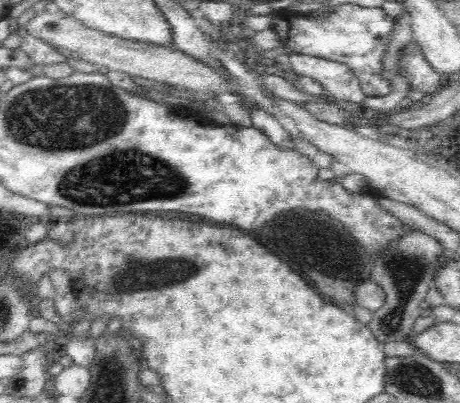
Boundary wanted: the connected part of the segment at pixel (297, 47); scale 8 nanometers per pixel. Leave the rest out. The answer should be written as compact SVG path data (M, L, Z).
M335 2L330 7L330 12L326 16L319 16L306 12L295 12L288 8L274 10L274 20L272 20L273 33L278 37L279 44L290 48L293 53L301 55L310 55L326 60L346 65L358 81L360 88L363 90L364 96L386 96L392 87L386 79L382 79L378 72L382 68L382 54L386 48L386 42L394 29L394 17L386 15L381 7L378 8L362 8L356 4L340 4Z

